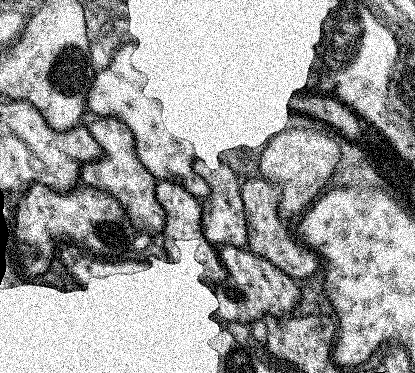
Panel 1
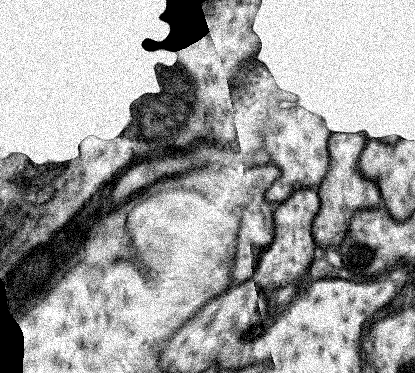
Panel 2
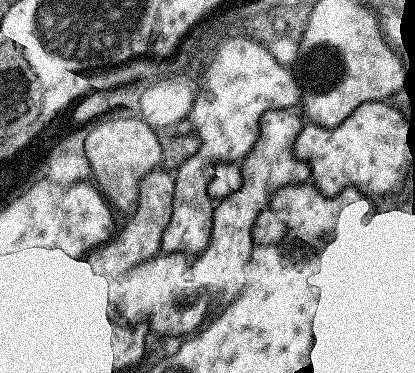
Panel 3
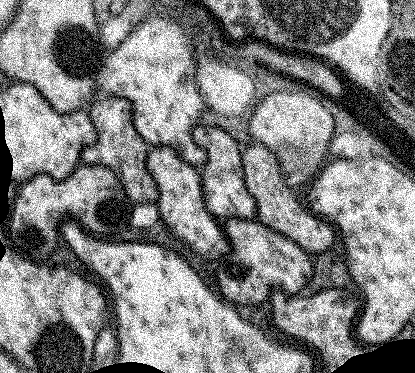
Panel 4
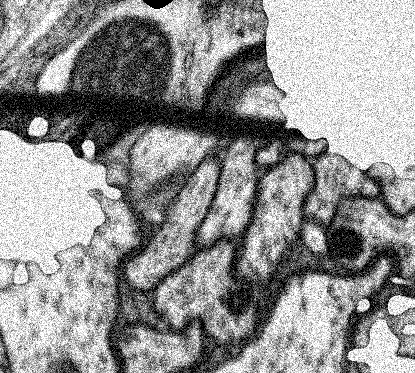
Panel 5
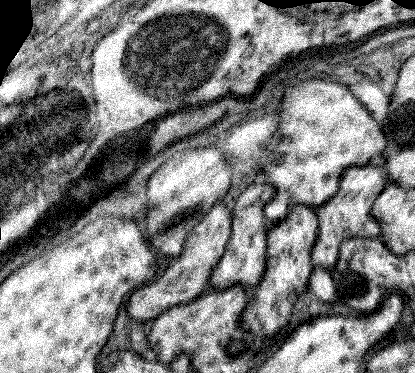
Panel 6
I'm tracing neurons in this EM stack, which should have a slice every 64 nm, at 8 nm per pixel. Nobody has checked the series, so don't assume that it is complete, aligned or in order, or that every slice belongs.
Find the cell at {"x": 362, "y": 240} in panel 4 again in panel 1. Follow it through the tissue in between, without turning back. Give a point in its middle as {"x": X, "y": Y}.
{"x": 387, "y": 282}

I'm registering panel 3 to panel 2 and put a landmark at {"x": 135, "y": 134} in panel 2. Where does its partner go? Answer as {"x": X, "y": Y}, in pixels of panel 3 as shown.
{"x": 70, "y": 54}

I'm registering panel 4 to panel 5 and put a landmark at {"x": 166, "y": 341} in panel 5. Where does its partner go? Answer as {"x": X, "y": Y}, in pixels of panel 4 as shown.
{"x": 305, "y": 305}

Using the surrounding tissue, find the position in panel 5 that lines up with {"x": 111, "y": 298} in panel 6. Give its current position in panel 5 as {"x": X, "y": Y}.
{"x": 106, "y": 266}

